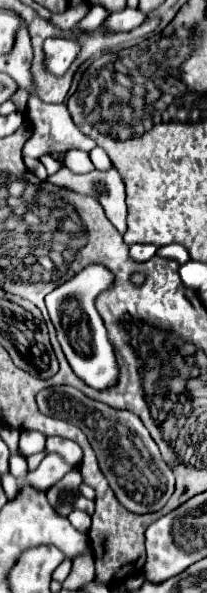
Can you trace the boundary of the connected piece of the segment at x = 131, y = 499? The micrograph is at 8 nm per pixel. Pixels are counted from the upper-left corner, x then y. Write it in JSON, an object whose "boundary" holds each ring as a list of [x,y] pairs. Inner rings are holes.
{"boundary":[[[49,387],[39,391],[37,405],[43,415],[69,421],[85,431],[95,453],[101,459],[101,471],[111,481],[111,489],[117,499],[133,513],[159,511],[175,491],[175,477],[167,463],[161,459],[157,443],[151,439],[149,431],[141,419],[129,411],[117,411],[105,403],[85,397],[73,387]],[[99,437],[99,443],[95,441]]]}

